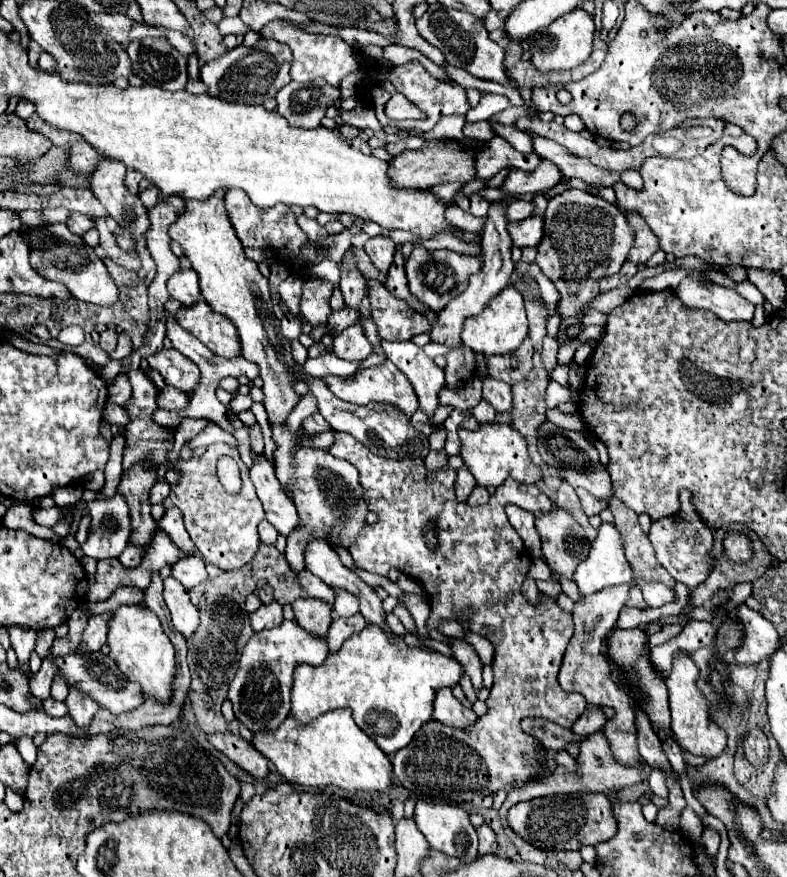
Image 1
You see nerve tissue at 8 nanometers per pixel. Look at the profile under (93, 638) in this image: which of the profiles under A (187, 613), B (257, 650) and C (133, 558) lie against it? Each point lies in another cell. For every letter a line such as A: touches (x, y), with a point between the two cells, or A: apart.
A: apart
B: apart
C: apart

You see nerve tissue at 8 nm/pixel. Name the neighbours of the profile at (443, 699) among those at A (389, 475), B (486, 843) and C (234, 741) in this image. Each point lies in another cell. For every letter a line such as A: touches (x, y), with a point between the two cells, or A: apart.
A: touches (465, 727)
B: apart
C: apart

